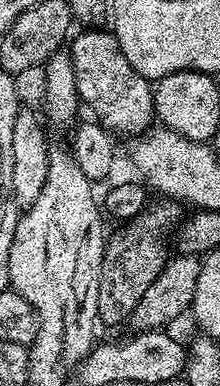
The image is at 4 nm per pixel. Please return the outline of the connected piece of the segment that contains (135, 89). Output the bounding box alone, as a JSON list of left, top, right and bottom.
[69,27,155,138]

